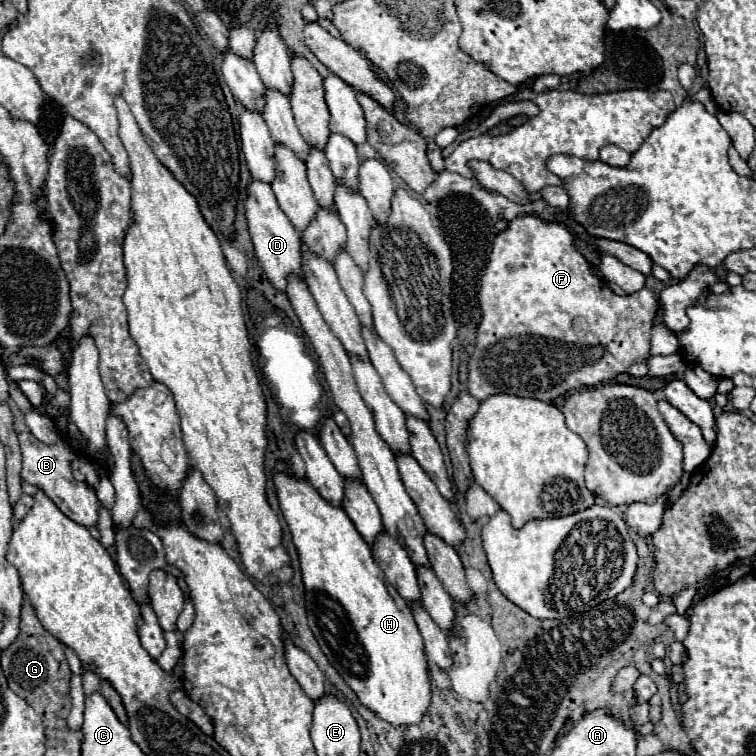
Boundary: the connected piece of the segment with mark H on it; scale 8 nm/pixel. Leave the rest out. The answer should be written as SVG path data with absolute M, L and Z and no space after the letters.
M275 473L273 483L277 489L279 507L299 553L309 627L321 651L347 681L347 685L357 693L361 705L369 707L373 713L395 727L419 723L429 707L431 683L427 675L423 639L413 621L409 603L403 603L403 597L387 583L383 571L373 561L371 547L359 535L343 507L325 501L307 479L299 479L287 473Z

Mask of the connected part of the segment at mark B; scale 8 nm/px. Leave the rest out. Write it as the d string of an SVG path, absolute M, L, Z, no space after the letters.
M19 433L19 443L21 443L21 453L23 453L23 469L21 477L23 481L39 487L45 491L45 495L65 513L71 521L83 525L83 527L93 527L99 521L99 499L93 489L87 487L87 483L77 481L71 475L71 461L75 459L73 449L67 445L67 441L57 441L55 445L45 445L37 441L31 433Z

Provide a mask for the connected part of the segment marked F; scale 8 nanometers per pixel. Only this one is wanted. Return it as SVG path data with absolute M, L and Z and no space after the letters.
M521 215L515 217L509 227L499 233L493 241L493 249L489 255L489 263L485 267L485 273L481 277L481 287L479 287L479 305L481 305L481 323L477 327L477 343L475 343L475 351L469 359L469 381L467 381L467 391L483 401L491 395L497 393L509 393L509 395L517 395L517 397L533 397L539 401L553 401L559 395L565 395L571 389L579 389L579 387L597 387L601 383L607 383L611 379L615 379L621 373L627 373L627 369L637 363L637 361L645 361L649 357L649 341L651 341L651 329L653 329L653 317L657 311L657 299L653 297L651 291L641 289L633 295L625 295L619 297L615 295L609 285L597 277L591 269L591 265L583 259L583 255L575 249L573 245L573 233L569 229L565 229L563 223L559 221L543 221L537 215Z

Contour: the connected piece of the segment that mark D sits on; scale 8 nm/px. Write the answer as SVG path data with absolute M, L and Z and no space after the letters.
M259 179L249 181L247 199L245 199L245 217L247 217L247 225L249 225L249 233L251 233L251 241L253 241L257 259L261 261L271 283L277 289L285 291L285 283L287 283L285 277L289 273L297 273L301 277L301 269L299 269L299 265L301 265L301 239L299 239L299 231L295 231L293 223L279 209L269 183L263 183Z

